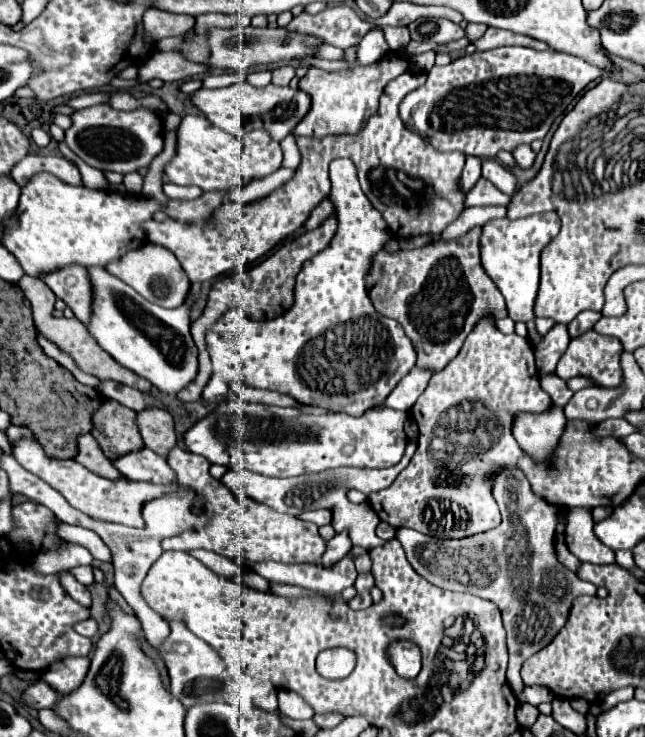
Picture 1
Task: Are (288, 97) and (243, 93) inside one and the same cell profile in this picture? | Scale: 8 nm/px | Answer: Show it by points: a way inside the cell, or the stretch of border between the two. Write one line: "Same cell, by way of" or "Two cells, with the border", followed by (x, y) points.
Same cell, by way of (263, 99)

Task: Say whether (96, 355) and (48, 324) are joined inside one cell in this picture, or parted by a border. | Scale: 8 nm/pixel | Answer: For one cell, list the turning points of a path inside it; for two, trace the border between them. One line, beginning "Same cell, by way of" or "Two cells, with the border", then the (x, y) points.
Same cell, by way of (73, 337)

